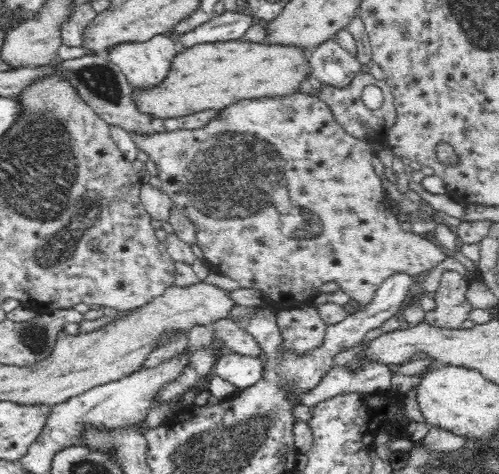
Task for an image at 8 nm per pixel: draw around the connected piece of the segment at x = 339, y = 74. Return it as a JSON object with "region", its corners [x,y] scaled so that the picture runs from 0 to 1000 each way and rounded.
{"region":[[[657,84],[621,108],[629,162],[647,179],[689,186],[723,150],[723,135],[671,84]]]}

